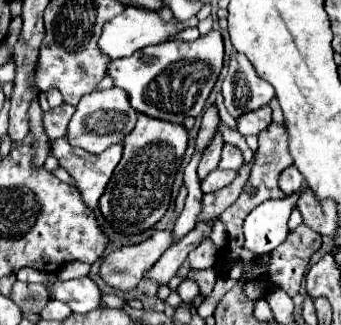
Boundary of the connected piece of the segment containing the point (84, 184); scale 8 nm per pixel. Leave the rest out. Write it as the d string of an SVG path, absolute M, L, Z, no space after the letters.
M60 137L52 141L52 155L60 161L60 167L64 167L76 179L76 189L80 191L84 203L88 207L96 207L118 161L122 159L122 143L94 155L72 147L68 137Z

